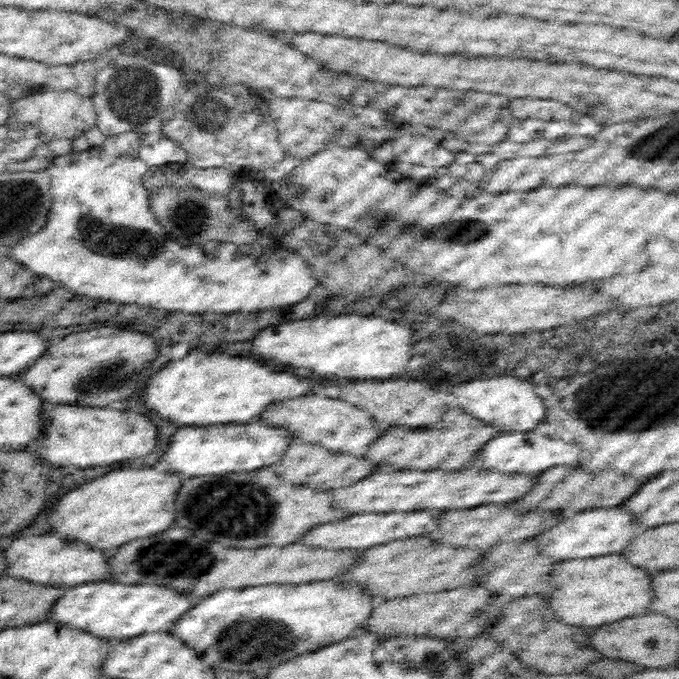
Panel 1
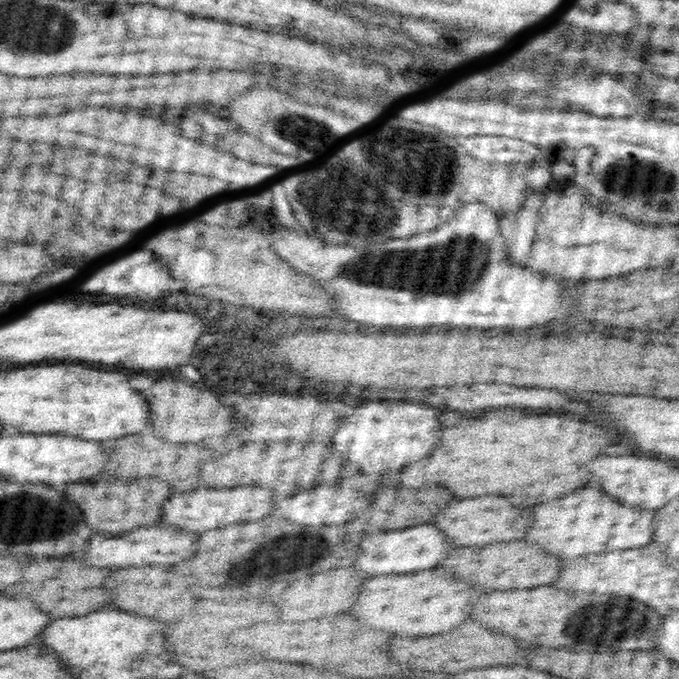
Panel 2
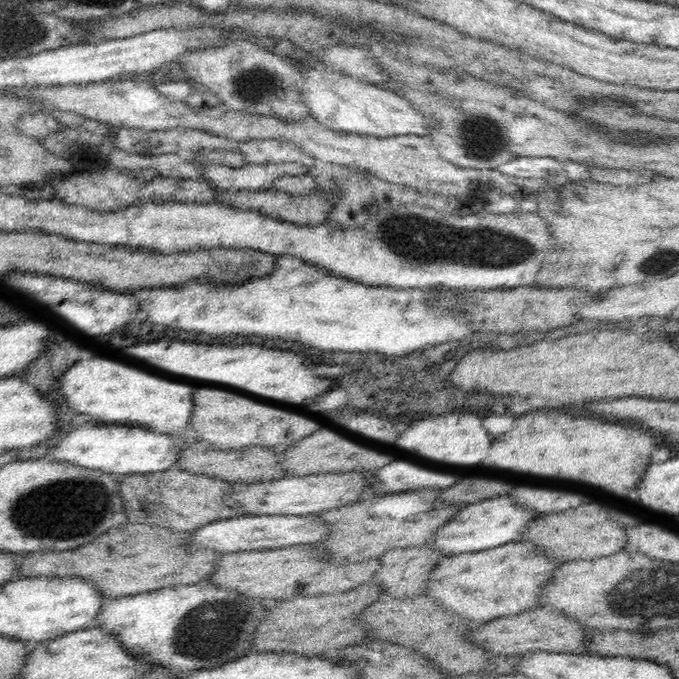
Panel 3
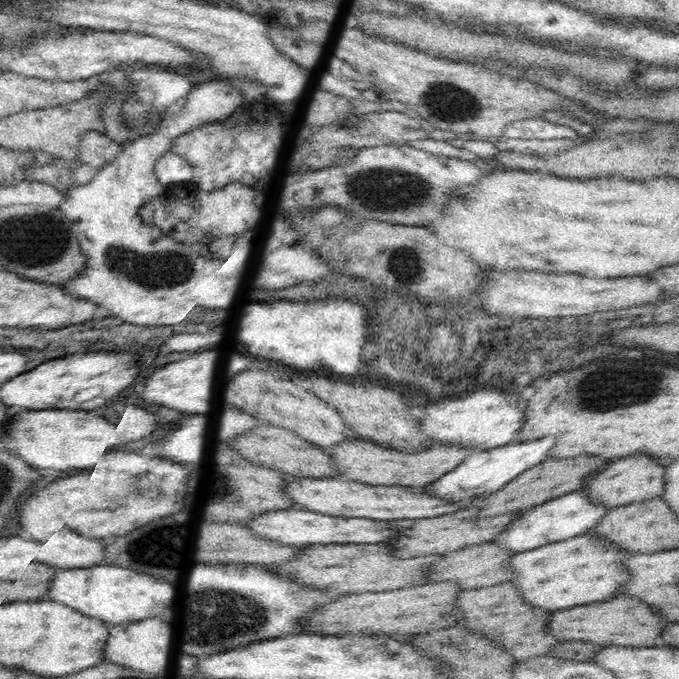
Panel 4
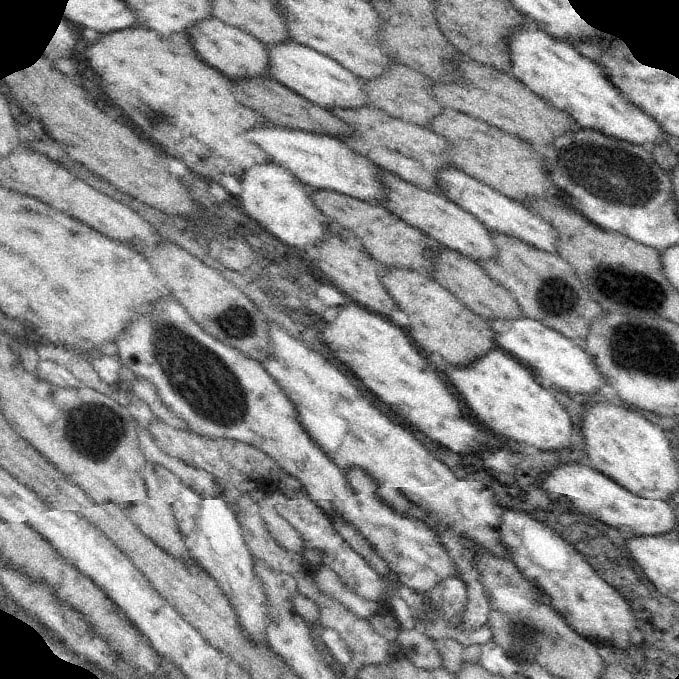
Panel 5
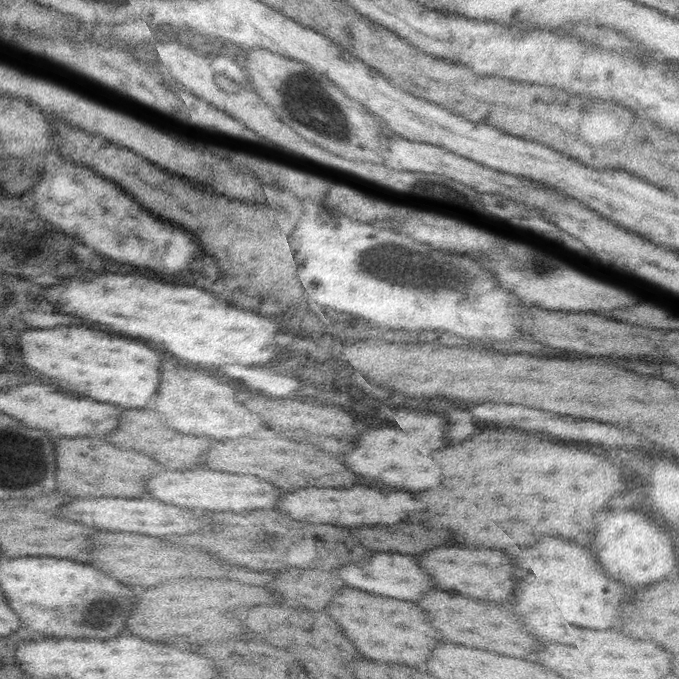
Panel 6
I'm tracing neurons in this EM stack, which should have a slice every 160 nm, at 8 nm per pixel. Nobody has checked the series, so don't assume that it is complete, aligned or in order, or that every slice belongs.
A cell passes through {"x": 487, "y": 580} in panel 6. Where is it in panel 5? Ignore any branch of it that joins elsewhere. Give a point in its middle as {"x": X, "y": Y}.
{"x": 231, "y": 51}

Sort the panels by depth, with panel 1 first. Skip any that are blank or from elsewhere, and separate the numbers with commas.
1, 4, 5, 3, 6, 2

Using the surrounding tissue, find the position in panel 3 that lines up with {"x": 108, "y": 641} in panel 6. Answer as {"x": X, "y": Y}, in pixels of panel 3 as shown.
{"x": 213, "y": 666}

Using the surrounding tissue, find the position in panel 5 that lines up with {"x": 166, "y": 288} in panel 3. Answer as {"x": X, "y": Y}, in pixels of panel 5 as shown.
{"x": 447, "y": 499}

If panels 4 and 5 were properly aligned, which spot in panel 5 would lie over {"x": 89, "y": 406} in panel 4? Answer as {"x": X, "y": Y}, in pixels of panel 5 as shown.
{"x": 567, "y": 449}

